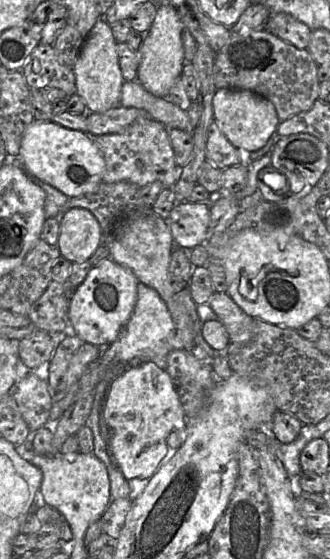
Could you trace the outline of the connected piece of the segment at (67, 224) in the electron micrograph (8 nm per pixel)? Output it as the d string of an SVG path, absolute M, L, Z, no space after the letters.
M72 208L55 217L60 220L57 247L72 263L86 262L102 244L101 227L95 216L84 208Z

